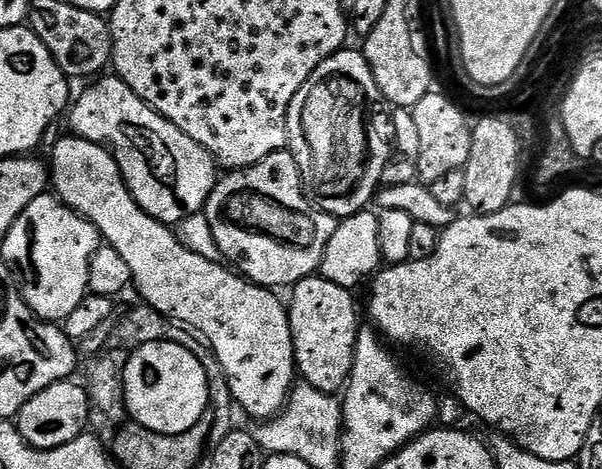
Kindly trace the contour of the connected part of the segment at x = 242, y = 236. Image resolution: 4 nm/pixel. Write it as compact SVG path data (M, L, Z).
M287 149L269 153L269 157L257 161L257 165L252 167L224 174L207 198L205 214L209 229L213 229L220 256L244 279L268 289L290 289L302 279L312 278L319 271L329 237L333 237L337 226L334 215L325 213L307 198L297 161Z

